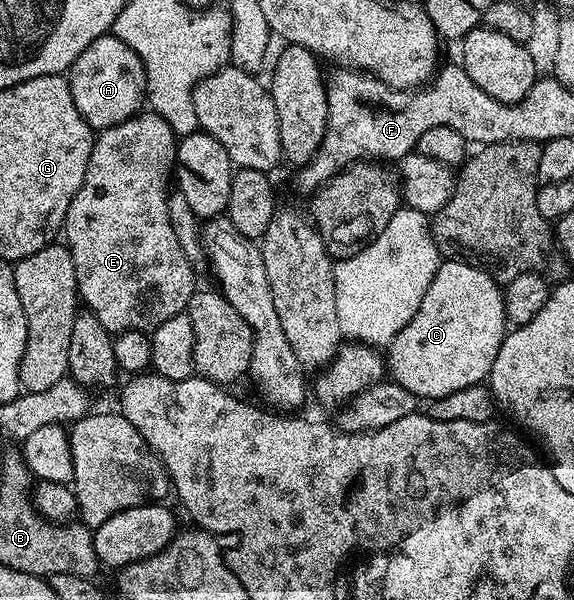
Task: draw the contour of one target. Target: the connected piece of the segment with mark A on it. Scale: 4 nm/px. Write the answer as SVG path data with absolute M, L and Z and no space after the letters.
M112 32L96 38L73 61L67 71L67 77L71 88L71 100L75 100L79 116L87 120L94 132L117 126L120 122L134 117L146 101L144 64L135 51Z

